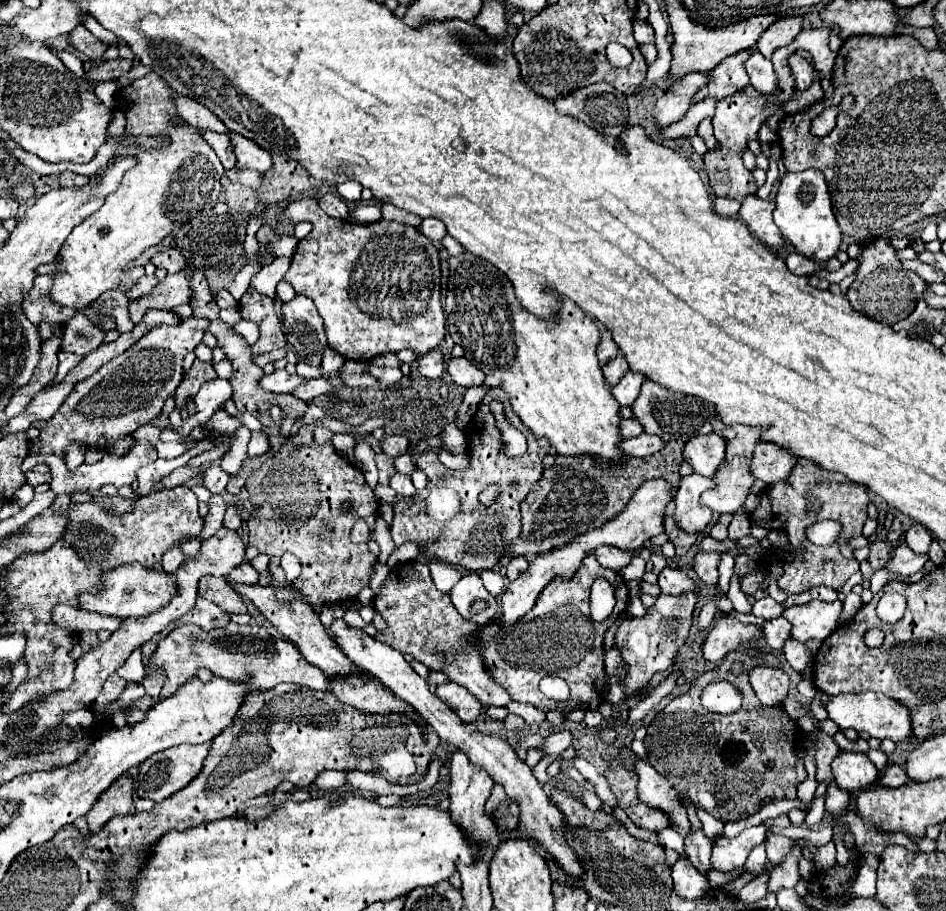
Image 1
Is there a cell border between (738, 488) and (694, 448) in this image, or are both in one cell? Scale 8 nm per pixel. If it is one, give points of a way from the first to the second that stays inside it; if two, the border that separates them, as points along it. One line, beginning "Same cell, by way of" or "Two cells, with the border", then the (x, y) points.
Two cells, with the border (711, 477), (715, 476), (718, 466), (724, 461), (726, 451), (724, 438), (713, 431)

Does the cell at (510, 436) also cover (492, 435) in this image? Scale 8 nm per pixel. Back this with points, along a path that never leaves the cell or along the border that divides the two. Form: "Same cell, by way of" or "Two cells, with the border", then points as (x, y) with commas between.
Two cells, with the border (494, 416), (496, 418), (497, 428), (502, 433), (502, 442), (504, 442), (503, 448), (505, 449), (505, 454), (509, 456)

